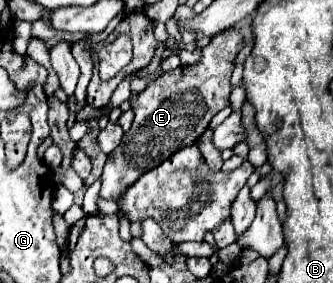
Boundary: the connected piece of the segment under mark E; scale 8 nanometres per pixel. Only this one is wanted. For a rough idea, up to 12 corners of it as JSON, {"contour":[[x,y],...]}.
{"contour":[[238,29],[164,71],[102,173],[104,199],[194,145],[230,105]]}

